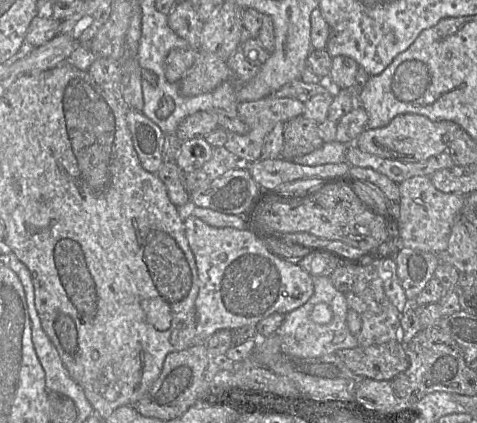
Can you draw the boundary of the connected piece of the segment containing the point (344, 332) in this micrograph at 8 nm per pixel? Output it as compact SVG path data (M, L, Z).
M312 276L312 280L314 292L311 298L284 315L276 331L280 337L282 353L301 358L317 358L357 347L358 339L350 332L346 322L348 304L345 295L334 287L330 277Z

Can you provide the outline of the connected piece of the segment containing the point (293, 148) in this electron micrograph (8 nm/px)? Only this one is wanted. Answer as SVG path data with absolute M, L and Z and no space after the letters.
M303 115L286 122L281 158L293 162L295 158L320 148L324 142L320 137L318 125Z

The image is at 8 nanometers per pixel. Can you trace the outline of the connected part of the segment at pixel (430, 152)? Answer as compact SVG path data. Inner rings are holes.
M415 113L394 117L381 128L365 129L354 141L362 151L387 159L402 162L420 162L447 151L450 142L460 132L461 127L452 121L432 121Z

